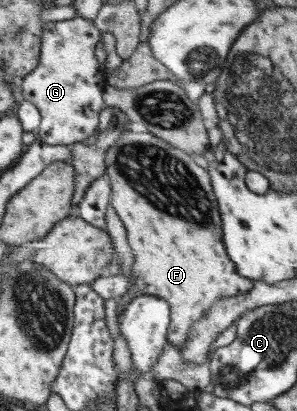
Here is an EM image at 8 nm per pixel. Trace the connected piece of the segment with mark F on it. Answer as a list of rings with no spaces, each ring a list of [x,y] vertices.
[[[123,130],[118,141],[106,149],[104,167],[110,180],[109,204],[122,221],[128,246],[134,255],[130,277],[138,294],[153,295],[169,305],[166,339],[180,351],[180,347],[186,343],[192,323],[201,319],[208,307],[212,307],[216,301],[248,293],[253,284],[250,279],[236,273],[234,263],[226,255],[220,214],[214,192],[210,188],[208,172],[198,166],[187,153],[154,137],[150,132],[134,133],[127,130]]]

